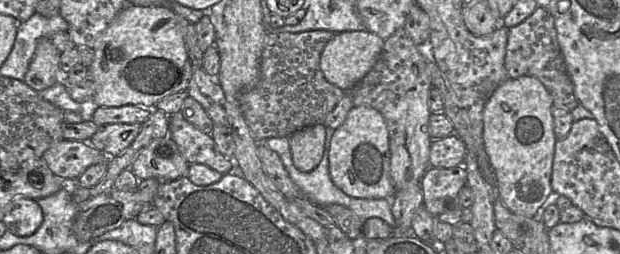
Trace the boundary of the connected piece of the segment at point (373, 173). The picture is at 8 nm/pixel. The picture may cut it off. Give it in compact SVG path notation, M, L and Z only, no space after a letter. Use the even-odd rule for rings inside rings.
M366 105L351 108L331 138L329 174L332 182L351 197L391 199L394 196L396 189L390 177L389 132L380 112Z

